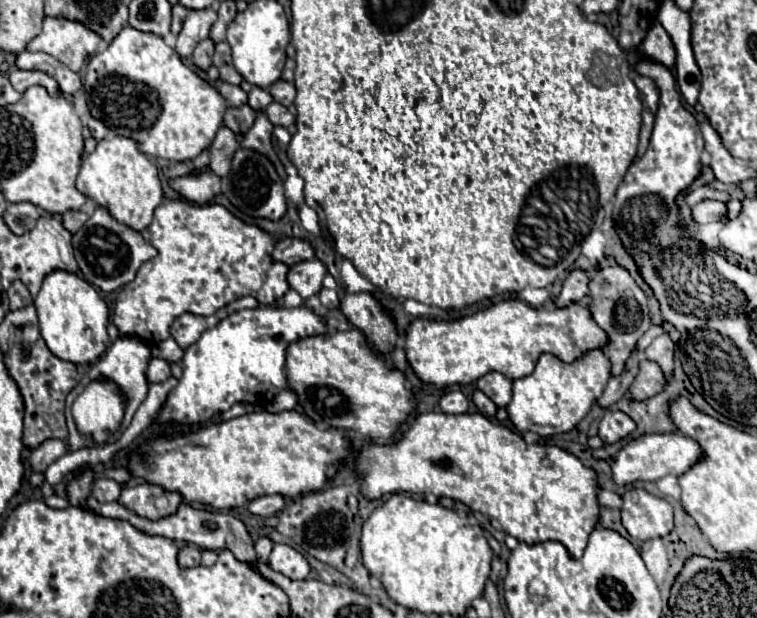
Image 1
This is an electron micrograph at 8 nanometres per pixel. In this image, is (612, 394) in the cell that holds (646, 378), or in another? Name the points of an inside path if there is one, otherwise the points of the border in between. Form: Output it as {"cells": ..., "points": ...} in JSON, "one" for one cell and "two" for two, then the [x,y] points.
{"cells":"two","points":[[628,396],[627,387],[630,387],[630,384],[634,381],[635,373],[639,370],[639,356]]}

